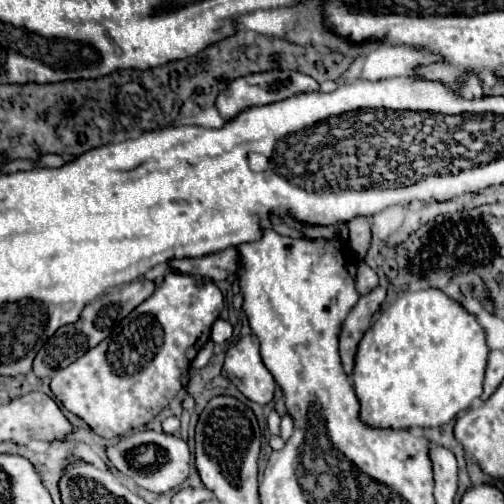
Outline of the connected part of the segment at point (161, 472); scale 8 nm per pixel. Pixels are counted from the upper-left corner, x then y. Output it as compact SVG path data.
M143 430L135 432L131 436L123 436L117 440L117 444L105 448L107 458L111 464L121 472L131 476L141 488L149 492L169 492L187 478L189 474L189 448L187 442L165 432L155 432L155 430Z

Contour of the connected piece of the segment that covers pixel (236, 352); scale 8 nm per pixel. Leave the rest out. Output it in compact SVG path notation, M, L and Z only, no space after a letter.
M255 334L239 338L227 350L223 376L229 378L249 400L261 406L273 400L277 384L261 360L259 340Z

